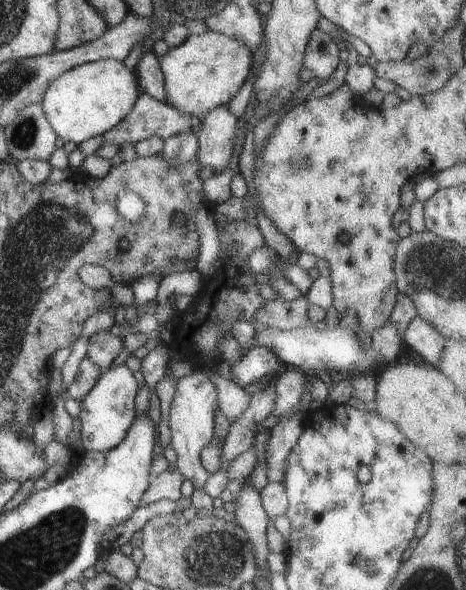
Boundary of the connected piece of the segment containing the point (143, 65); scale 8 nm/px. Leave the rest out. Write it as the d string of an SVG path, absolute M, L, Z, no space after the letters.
M144 50L135 65L135 75L137 76L140 92L147 94L152 99L164 102L164 79L160 72L159 61L152 51Z

